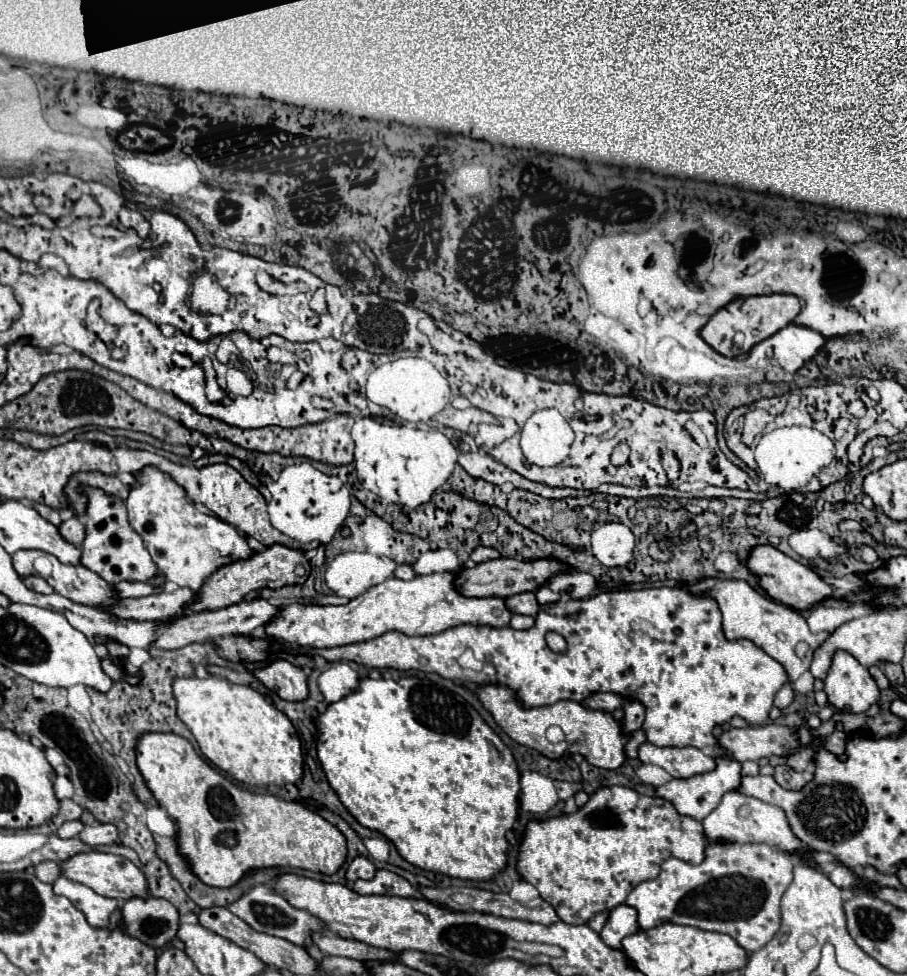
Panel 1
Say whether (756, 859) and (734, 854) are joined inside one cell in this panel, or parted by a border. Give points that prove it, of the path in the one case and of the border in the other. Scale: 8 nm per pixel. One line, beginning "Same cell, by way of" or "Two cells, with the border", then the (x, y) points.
Same cell, by way of (745, 857)

